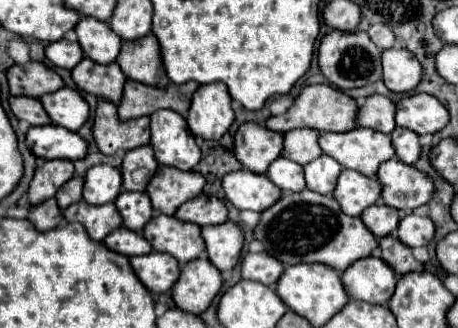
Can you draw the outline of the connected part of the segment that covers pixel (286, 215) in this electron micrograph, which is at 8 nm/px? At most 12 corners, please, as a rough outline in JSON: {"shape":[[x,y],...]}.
{"shape":[[309,189],[265,209],[255,239],[285,267],[345,271],[377,237]]}

